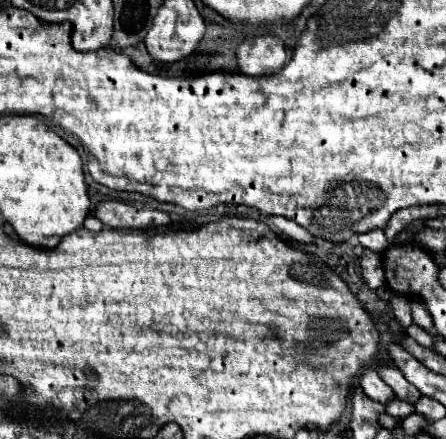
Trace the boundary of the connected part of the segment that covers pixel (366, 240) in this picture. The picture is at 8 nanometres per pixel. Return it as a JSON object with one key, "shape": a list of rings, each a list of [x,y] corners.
{"shape":[[[370,230],[366,234],[360,234],[360,244],[378,254],[382,254],[388,248],[388,242],[386,242],[386,236],[382,230]]]}

